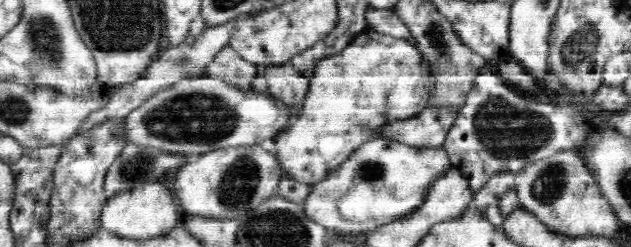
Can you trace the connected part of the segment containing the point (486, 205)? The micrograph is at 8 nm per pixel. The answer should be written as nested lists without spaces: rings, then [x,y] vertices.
[[[500,172],[490,177],[488,181],[478,190],[478,193],[474,195],[474,207],[478,208],[478,211],[482,212],[482,215],[496,228],[500,228],[503,225],[504,215],[500,210],[501,197],[509,189],[514,189],[514,172]]]

